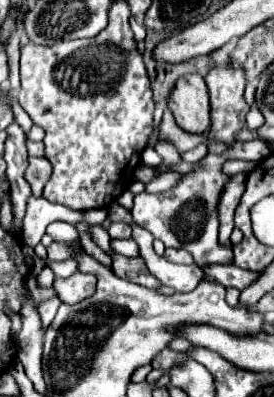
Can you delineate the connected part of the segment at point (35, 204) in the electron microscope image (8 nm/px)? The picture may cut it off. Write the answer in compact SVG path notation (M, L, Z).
M31 196L27 202L27 216L25 216L25 232L23 232L23 242L31 248L35 248L45 234L45 228L51 222L87 222L89 224L102 224L107 217L107 211L104 208L91 209L89 211L74 211L61 206L61 204L51 204L45 198L35 198Z

